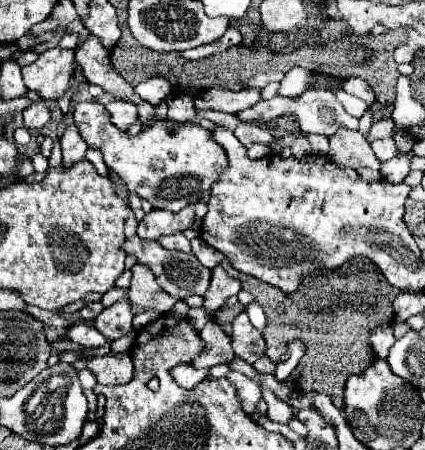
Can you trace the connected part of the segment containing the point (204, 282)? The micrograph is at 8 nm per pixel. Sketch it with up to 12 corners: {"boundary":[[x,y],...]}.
{"boundary":[[126,238],[126,254],[150,266],[176,300],[204,296],[210,268],[154,240]]}

